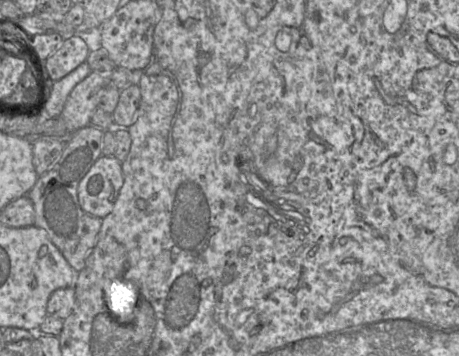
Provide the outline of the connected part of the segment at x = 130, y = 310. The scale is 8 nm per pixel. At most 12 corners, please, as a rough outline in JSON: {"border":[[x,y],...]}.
{"border":[[114,280],[104,290],[110,314],[119,324],[135,317],[139,291]]}

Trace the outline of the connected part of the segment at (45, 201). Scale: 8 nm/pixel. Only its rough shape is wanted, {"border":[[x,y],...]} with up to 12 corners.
{"border":[[104,132],[71,134],[27,195],[34,226],[77,272],[101,219],[80,207],[81,179],[102,156]]}

